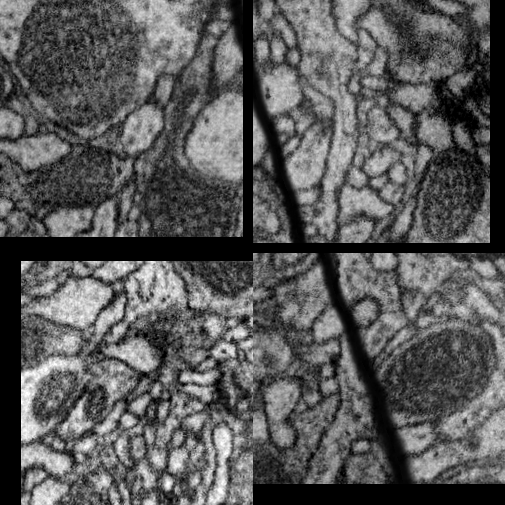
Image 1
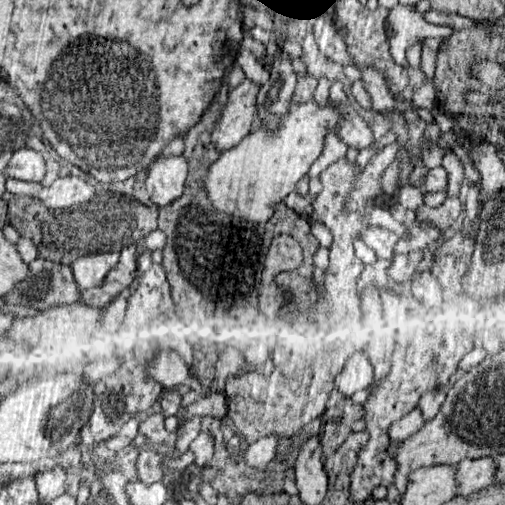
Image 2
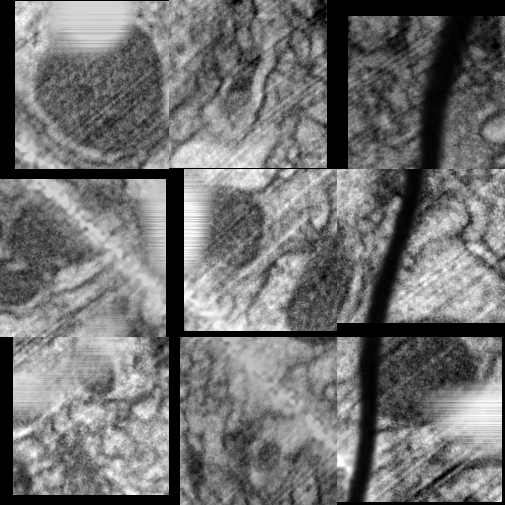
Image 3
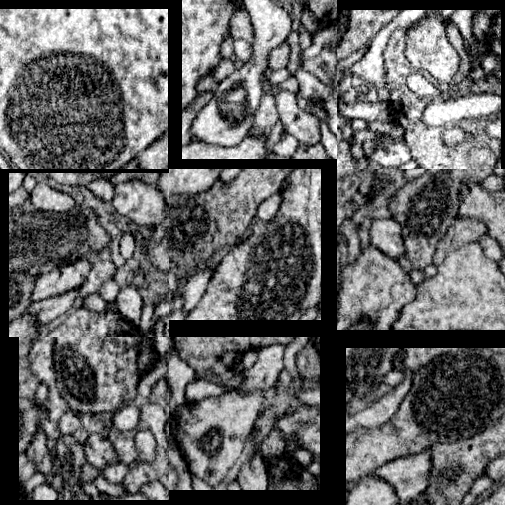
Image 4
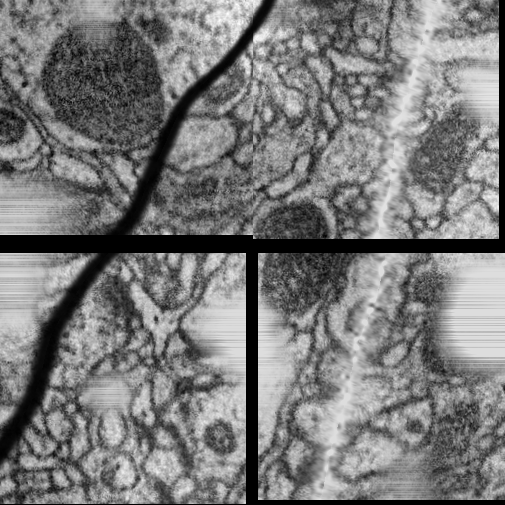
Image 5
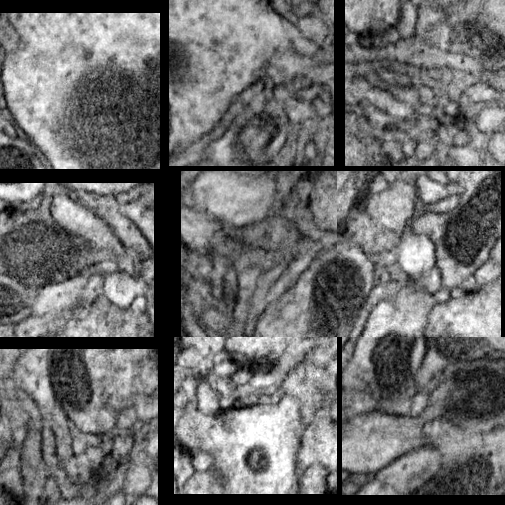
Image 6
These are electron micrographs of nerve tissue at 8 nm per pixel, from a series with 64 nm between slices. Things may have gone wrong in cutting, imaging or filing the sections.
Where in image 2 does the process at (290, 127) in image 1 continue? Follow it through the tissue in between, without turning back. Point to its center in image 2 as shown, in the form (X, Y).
(334, 149)

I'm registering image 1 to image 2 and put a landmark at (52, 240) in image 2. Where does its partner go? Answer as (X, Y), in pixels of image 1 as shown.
(25, 199)

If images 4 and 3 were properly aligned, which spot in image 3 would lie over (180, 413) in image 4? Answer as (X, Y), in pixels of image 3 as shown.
(238, 430)

